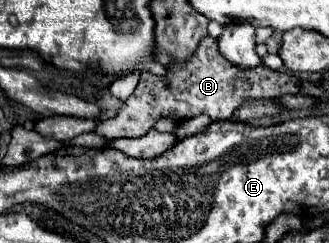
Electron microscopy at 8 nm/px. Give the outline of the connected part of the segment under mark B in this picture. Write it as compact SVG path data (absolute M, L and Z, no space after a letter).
M207 34L205 38L201 38L197 50L193 52L193 56L189 60L175 62L175 64L167 66L167 78L143 72L139 78L139 86L129 96L129 100L123 102L123 108L117 112L117 116L101 120L93 132L97 136L109 138L109 140L113 140L113 138L137 138L137 136L143 136L145 132L149 132L153 128L153 122L159 116L167 116L167 114L175 116L177 120L187 120L187 118L193 118L197 114L207 114L211 120L225 120L225 118L231 118L233 110L239 108L247 98L275 98L279 94L297 94L301 90L301 86L303 86L303 80L289 74L289 72L275 72L263 64L249 68L249 70L231 64L217 50L217 40Z

